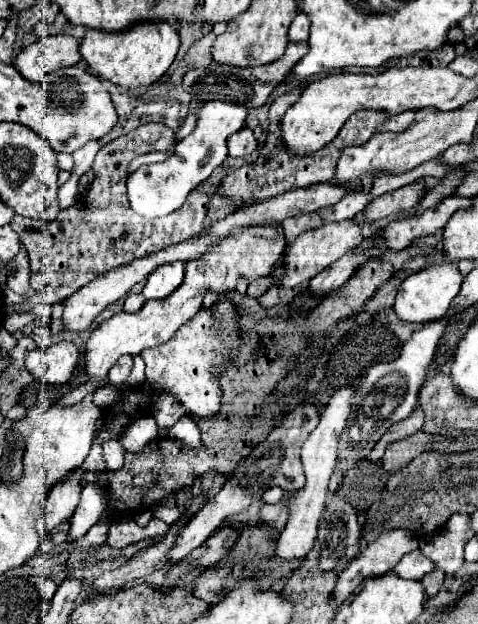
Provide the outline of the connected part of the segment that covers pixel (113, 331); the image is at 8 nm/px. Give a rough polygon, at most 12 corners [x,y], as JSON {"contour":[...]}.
{"contour":[[240,226],[184,282],[136,314],[92,330],[84,372],[104,380],[122,354],[164,344],[208,288],[268,276],[284,254],[280,226]]}

